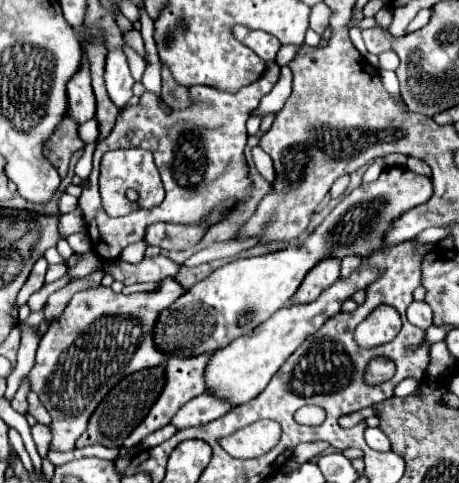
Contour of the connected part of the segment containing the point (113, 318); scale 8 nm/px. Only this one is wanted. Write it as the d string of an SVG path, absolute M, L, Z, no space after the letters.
M166 278L164 284L160 284L160 292L148 292L148 294L116 294L112 288L96 286L90 290L82 290L74 294L74 298L68 302L64 312L60 314L58 322L52 320L48 332L40 340L38 352L36 352L36 364L28 376L30 380L30 390L38 394L40 402L52 416L52 442L50 450L66 452L74 450L74 442L78 436L88 428L88 420L96 406L104 400L104 396L128 374L154 368L154 366L164 366L168 356L160 356L156 352L156 346L152 342L152 324L156 322L156 316L180 296L184 288L174 280Z

